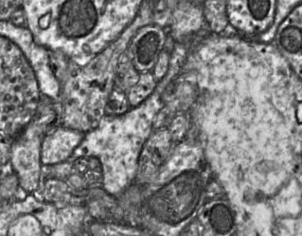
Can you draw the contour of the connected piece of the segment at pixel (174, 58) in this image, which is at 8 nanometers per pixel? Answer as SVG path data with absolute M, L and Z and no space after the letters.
M205 25L197 32L190 41L185 43L174 43L173 51L169 56L169 68L165 76L156 84L153 93L136 107L130 107L122 115L105 114L99 121L98 125L85 133L83 140L73 150L68 160L73 161L79 157L96 157L102 167L101 187L105 192L116 199L134 182L138 159L142 148L154 131L152 124L157 113L165 106L161 100L161 95L166 86L173 81L181 72L189 51L207 35L213 33Z

